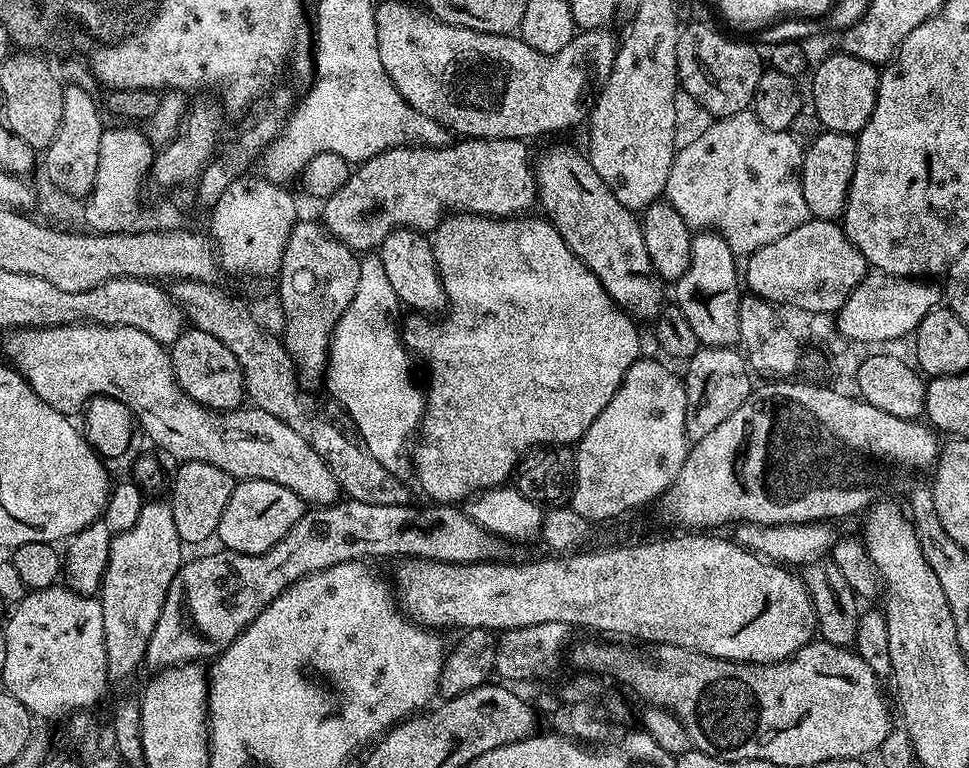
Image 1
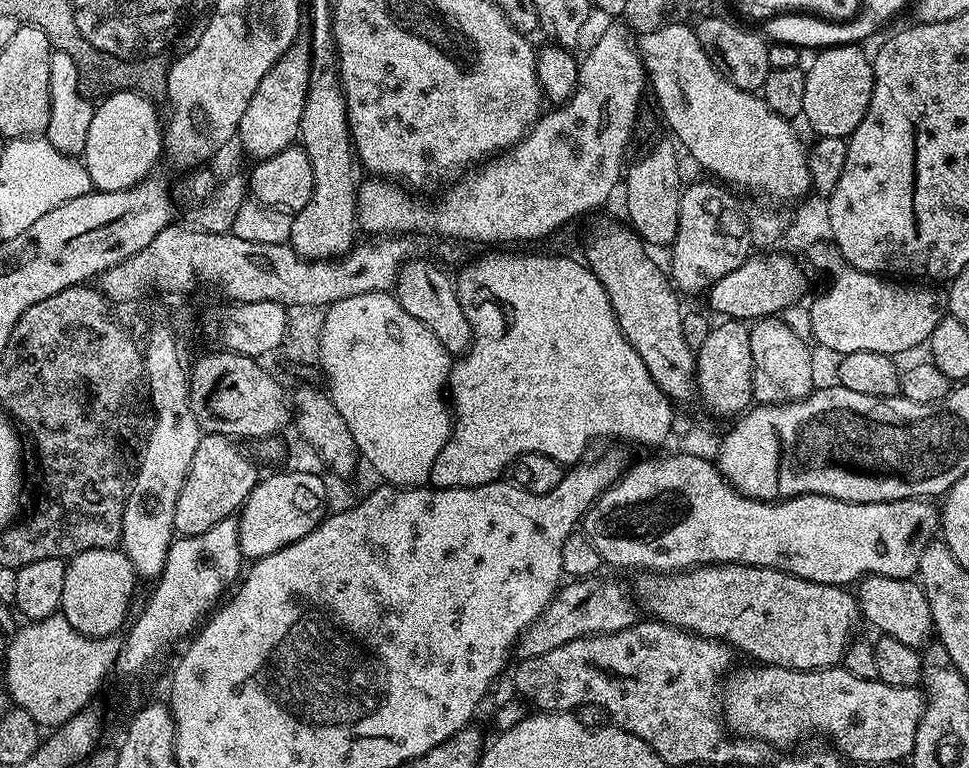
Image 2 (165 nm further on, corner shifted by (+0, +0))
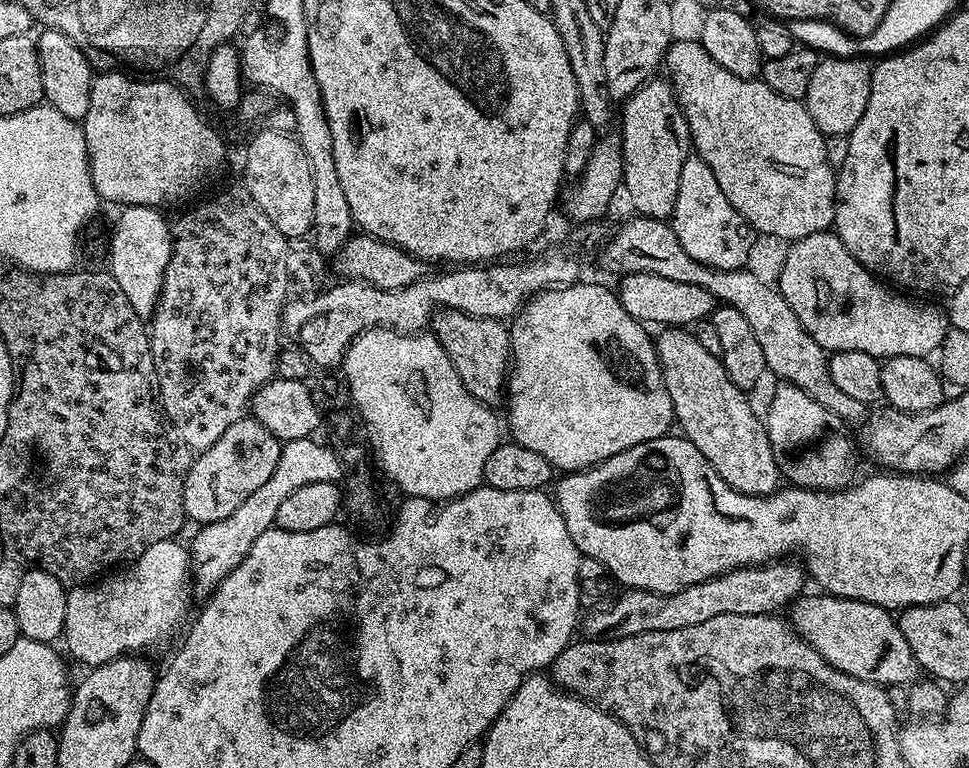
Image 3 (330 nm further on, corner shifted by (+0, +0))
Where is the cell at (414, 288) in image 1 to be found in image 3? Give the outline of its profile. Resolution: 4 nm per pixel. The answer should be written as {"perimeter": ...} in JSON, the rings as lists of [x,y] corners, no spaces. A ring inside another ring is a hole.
{"perimeter":[[[441,308],[432,313],[430,321],[431,335],[446,350],[462,386],[478,402],[489,406],[501,403],[502,389],[510,372],[510,328],[504,320],[495,320],[489,316],[471,316],[453,308]]]}

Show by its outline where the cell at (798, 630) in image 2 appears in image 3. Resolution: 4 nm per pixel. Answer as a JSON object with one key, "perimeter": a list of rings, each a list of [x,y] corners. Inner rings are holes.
{"perimeter":[[[801,595],[791,605],[790,623],[809,646],[830,662],[830,666],[842,670],[842,674],[881,686],[907,686],[917,679],[918,665],[914,654],[906,643],[897,617],[889,609],[861,600],[819,595]]]}

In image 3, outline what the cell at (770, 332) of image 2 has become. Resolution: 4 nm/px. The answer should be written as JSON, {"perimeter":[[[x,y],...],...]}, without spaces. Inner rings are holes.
{"perimeter":[[[783,382],[775,386],[776,393],[762,419],[781,477],[789,485],[811,488],[813,492],[839,492],[849,487],[857,479],[856,456],[848,437],[849,425],[830,414],[830,410],[818,406],[818,402],[798,386]]]}

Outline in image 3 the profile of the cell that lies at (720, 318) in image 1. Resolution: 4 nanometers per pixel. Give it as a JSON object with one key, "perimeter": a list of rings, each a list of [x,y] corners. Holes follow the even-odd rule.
{"perimeter":[[[690,154],[686,162],[682,162],[678,198],[674,202],[670,223],[678,242],[682,242],[682,250],[686,250],[694,262],[702,262],[718,270],[745,267],[753,233],[742,214],[730,206],[730,198],[722,194],[722,186],[718,186],[718,178],[714,178],[710,166],[706,166],[706,162],[702,162],[698,155]]]}

